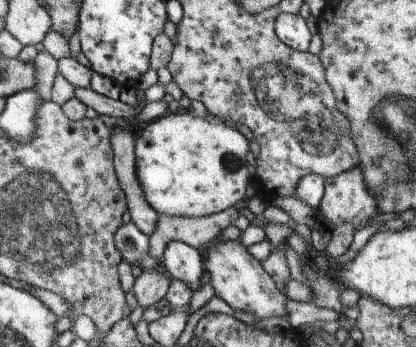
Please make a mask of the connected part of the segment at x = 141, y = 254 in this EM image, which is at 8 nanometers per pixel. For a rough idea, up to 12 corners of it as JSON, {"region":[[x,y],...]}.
{"region":[[131,222],[115,230],[113,244],[121,260],[141,272],[164,270],[151,258],[148,236]]}

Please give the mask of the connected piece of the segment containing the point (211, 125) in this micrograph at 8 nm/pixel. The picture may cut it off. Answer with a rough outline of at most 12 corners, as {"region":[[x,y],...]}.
{"region":[[167,111],[134,132],[135,178],[159,216],[245,199],[249,142]]}

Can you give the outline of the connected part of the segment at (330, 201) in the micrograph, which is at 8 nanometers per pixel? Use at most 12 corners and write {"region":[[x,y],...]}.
{"region":[[359,167],[327,177],[315,210],[330,227],[378,214]]}

